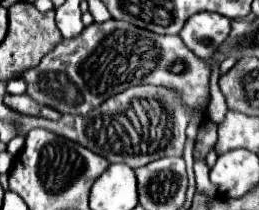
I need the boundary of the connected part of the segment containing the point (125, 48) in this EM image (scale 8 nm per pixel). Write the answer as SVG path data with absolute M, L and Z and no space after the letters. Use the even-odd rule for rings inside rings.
M127 21L91 23L73 39L61 39L37 67L23 71L19 77L27 83L27 95L61 115L87 115L109 97L127 89L133 83L167 85L175 89L189 87L189 99L183 99L195 109L203 109L209 99L209 67L195 57L181 37L157 35L135 27Z

